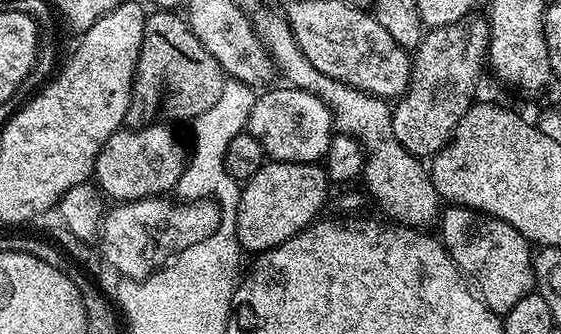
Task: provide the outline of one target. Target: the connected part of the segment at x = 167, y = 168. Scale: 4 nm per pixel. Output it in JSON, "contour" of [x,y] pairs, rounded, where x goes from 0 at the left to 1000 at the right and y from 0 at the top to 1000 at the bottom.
{"contour":[[[264,371],[258,383],[223,377],[182,437],[171,476],[169,548],[194,602],[223,605],[305,578],[328,518],[332,443],[305,395],[301,374]]]}

